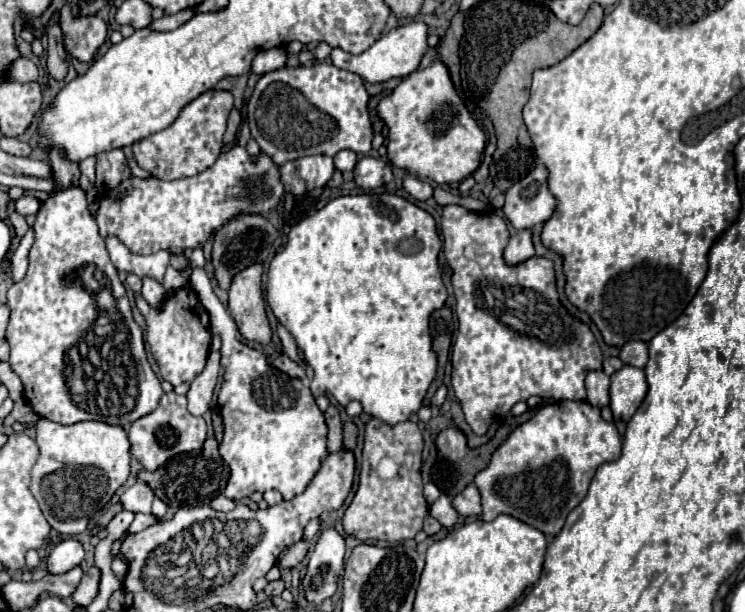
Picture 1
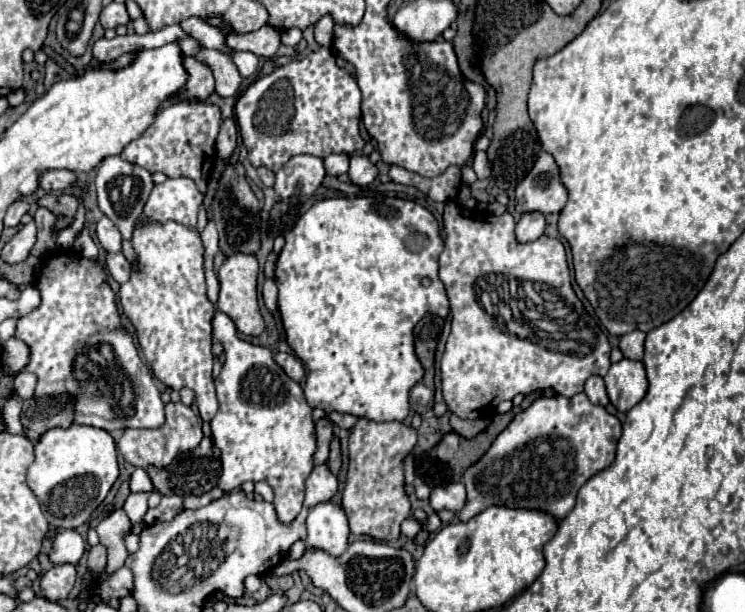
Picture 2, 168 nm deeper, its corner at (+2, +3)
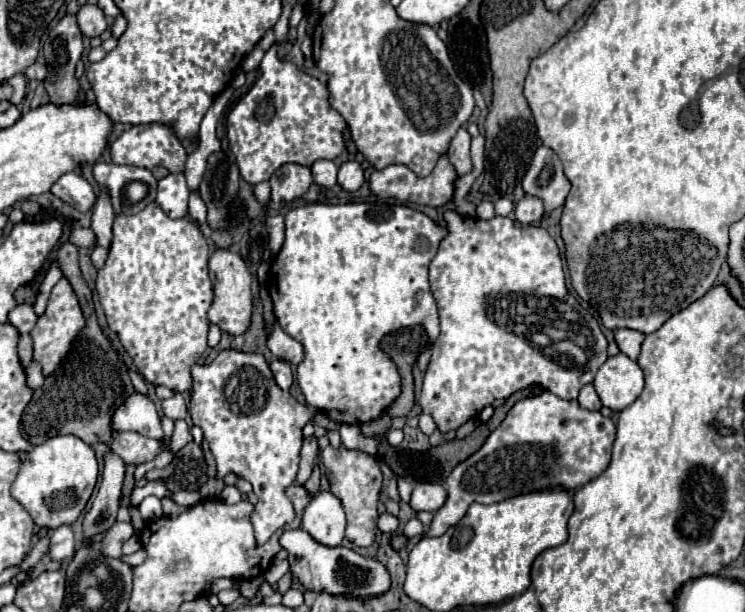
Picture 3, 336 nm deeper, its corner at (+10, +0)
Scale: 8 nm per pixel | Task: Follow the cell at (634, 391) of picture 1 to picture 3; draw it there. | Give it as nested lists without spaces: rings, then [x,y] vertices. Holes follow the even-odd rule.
[[[618,352],[602,364],[594,378],[594,388],[606,408],[620,412],[640,396],[644,374],[634,360]]]

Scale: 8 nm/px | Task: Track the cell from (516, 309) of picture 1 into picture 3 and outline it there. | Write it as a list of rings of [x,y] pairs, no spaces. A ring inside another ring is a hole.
[[[444,210],[444,220],[446,220],[448,234],[440,242],[440,250],[430,264],[430,288],[432,288],[432,294],[434,294],[436,302],[438,302],[440,336],[438,336],[434,348],[432,348],[432,358],[430,358],[430,364],[428,364],[428,370],[426,370],[426,376],[424,376],[424,384],[422,384],[422,396],[420,396],[422,410],[436,420],[436,424],[442,432],[448,432],[448,430],[456,430],[458,426],[462,426],[468,420],[478,418],[480,412],[488,404],[492,404],[496,400],[506,400],[516,390],[522,390],[522,388],[532,386],[532,384],[542,384],[552,394],[556,394],[564,400],[574,400],[578,396],[580,388],[584,384],[590,384],[594,380],[596,372],[600,370],[600,366],[606,362],[608,342],[606,342],[598,322],[582,306],[578,306],[574,296],[568,296],[566,282],[564,282],[562,260],[560,260],[556,242],[550,238],[550,234],[544,228],[540,228],[540,226],[520,226],[518,222],[514,222],[510,218],[504,218],[504,216],[494,216],[492,220],[480,220],[480,218],[460,216],[454,210]]]

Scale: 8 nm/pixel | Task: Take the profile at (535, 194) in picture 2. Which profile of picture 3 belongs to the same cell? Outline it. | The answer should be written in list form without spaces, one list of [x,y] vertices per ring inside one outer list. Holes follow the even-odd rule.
[[[540,146],[534,152],[530,168],[522,180],[522,190],[528,196],[540,198],[546,212],[564,204],[566,194],[570,192],[570,182],[562,172],[560,158],[548,146]]]

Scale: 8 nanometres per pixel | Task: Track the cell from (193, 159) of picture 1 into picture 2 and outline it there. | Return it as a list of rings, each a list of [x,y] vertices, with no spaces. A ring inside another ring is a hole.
[[[170,103],[156,113],[154,123],[142,137],[130,141],[126,149],[120,153],[124,161],[140,165],[150,173],[162,171],[168,177],[190,177],[198,185],[198,189],[206,191],[206,181],[216,161],[214,141],[220,129],[220,109],[210,103]]]

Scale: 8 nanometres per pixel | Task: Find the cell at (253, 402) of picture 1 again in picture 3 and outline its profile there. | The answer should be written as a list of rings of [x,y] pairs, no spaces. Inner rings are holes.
[[[222,350],[212,364],[194,366],[194,388],[192,388],[192,404],[190,416],[194,424],[198,424],[204,432],[204,438],[210,446],[210,452],[216,458],[216,478],[224,478],[226,474],[236,474],[238,478],[248,480],[254,486],[254,494],[258,496],[258,504],[251,514],[251,522],[256,530],[258,544],[264,544],[276,530],[294,520],[294,506],[286,496],[286,488],[296,482],[298,460],[302,448],[302,428],[310,420],[310,408],[306,404],[296,402],[288,392],[278,388],[272,370],[262,354],[238,352],[238,350]]]

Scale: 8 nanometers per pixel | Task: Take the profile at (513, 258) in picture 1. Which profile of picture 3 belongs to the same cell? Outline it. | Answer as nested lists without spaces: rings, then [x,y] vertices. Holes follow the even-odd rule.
[[[524,196],[518,204],[516,204],[516,220],[522,226],[530,226],[532,222],[538,222],[544,216],[544,208],[542,208],[542,200],[534,198],[534,196]]]

